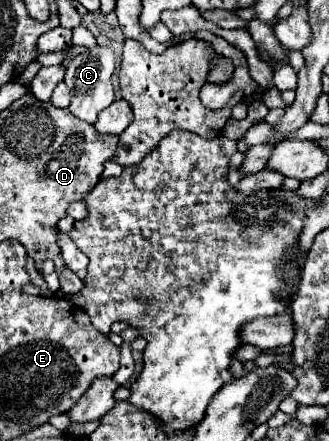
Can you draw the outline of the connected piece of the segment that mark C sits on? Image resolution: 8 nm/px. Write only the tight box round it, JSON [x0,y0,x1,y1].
[65,46,115,124]

